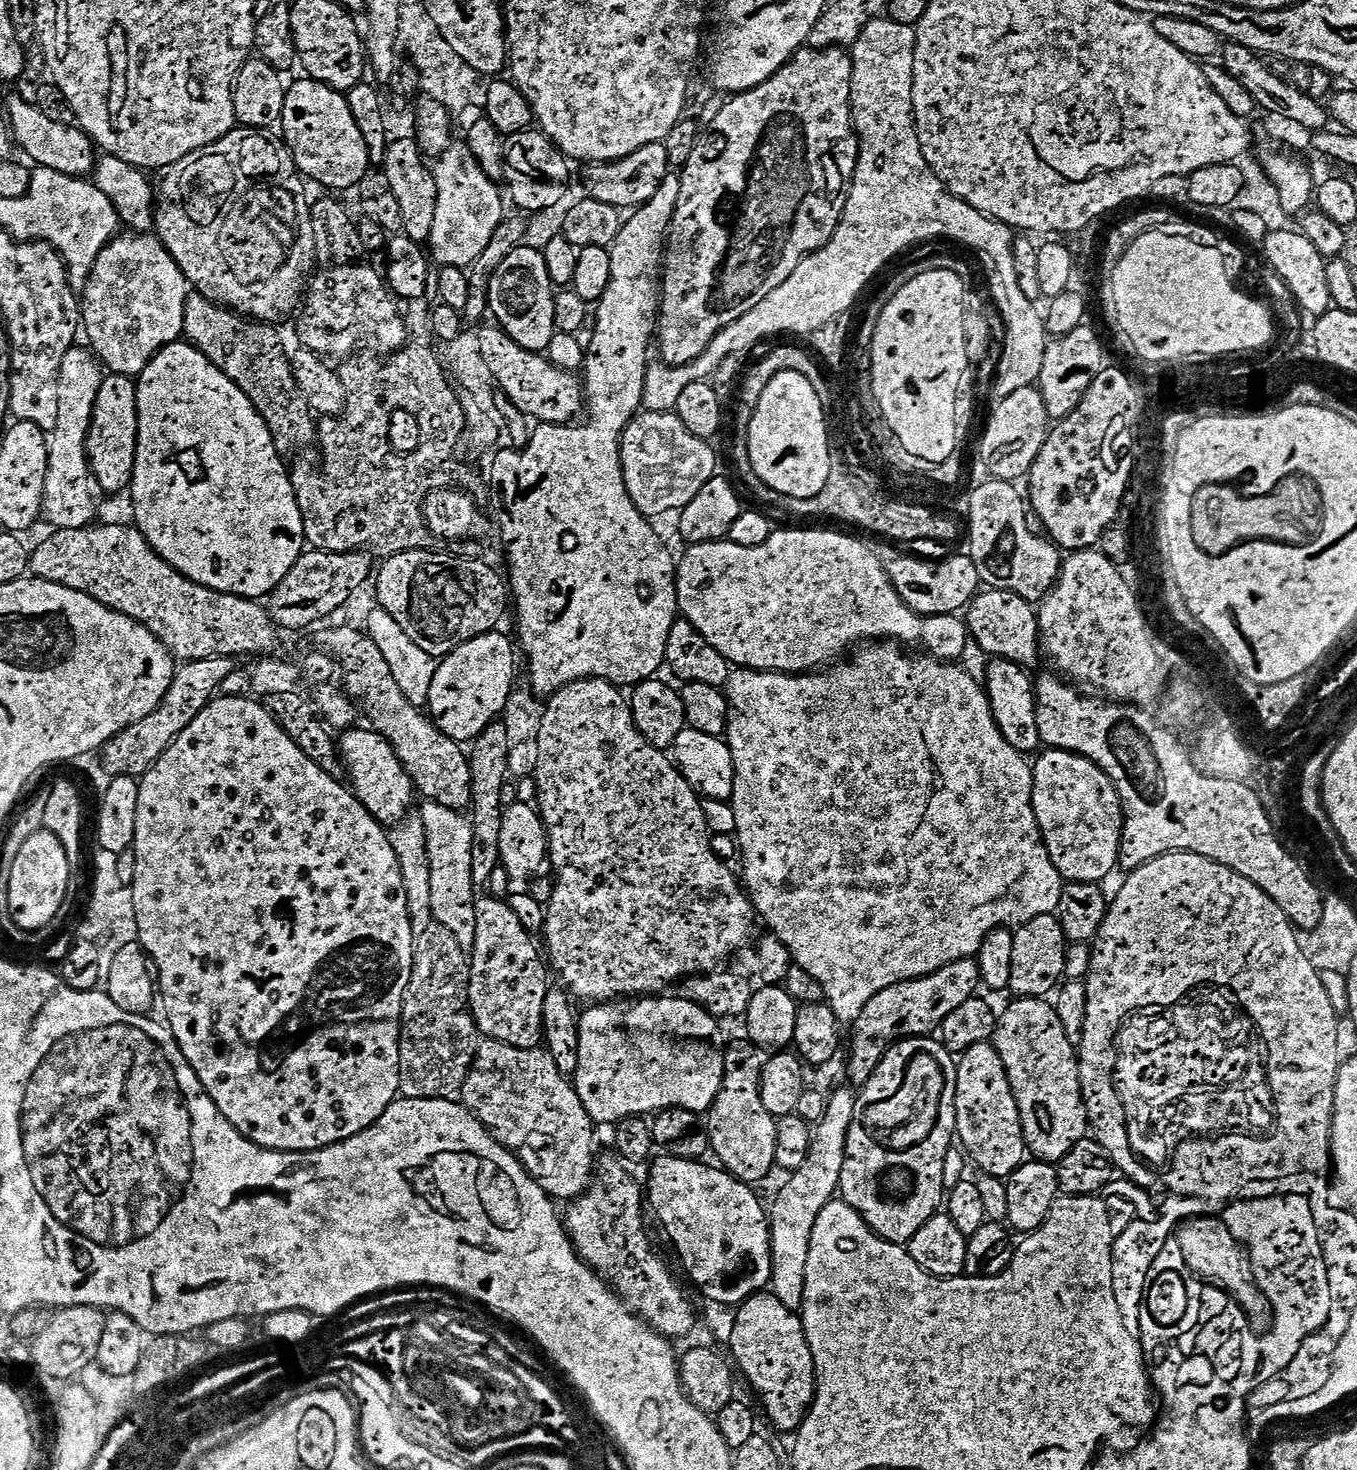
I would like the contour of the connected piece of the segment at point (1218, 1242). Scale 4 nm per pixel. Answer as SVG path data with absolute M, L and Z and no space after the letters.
M1189 1219L1183 1229L1178 1232L1180 1236L1180 1252L1184 1255L1184 1260L1200 1276L1205 1276L1208 1282L1219 1286L1226 1282L1223 1288L1229 1297L1234 1298L1235 1303L1243 1309L1249 1317L1254 1315L1256 1310L1262 1308L1261 1285L1254 1282L1250 1273L1250 1258L1247 1251L1237 1247L1233 1241L1233 1236L1222 1226L1222 1222L1194 1222Z

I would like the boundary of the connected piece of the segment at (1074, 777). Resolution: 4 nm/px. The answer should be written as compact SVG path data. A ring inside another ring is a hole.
M1048 748L1039 756L1040 761L1034 764L1038 812L1054 848L1056 843L1061 873L1081 884L1104 882L1121 863L1120 846L1126 839L1126 804L1120 801L1115 782L1097 761L1078 752Z

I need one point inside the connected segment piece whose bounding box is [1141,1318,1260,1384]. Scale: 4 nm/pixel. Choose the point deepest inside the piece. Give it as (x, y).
(1234, 1346)

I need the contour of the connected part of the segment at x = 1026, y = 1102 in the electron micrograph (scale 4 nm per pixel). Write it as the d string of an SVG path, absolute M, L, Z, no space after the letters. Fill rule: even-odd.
M1016 998L1013 1004L1009 1006L1005 1012L999 1013L999 1024L996 1027L994 1043L996 1049L1000 1051L1000 1057L1003 1059L1007 1067L1009 1076L1012 1077L1012 1089L1016 1092L1016 1101L1020 1106L1020 1120L1024 1123L1024 1141L1028 1144L1028 1151L1037 1160L1045 1162L1059 1162L1063 1160L1066 1154L1070 1154L1070 1150L1080 1140L1085 1139L1089 1135L1090 1125L1088 1119L1088 1110L1085 1104L1085 1085L1082 1083L1081 1057L1078 1055L1077 1045L1072 1045L1070 1030L1065 1026L1063 1018L1055 1007L1052 1008L1044 998Z

